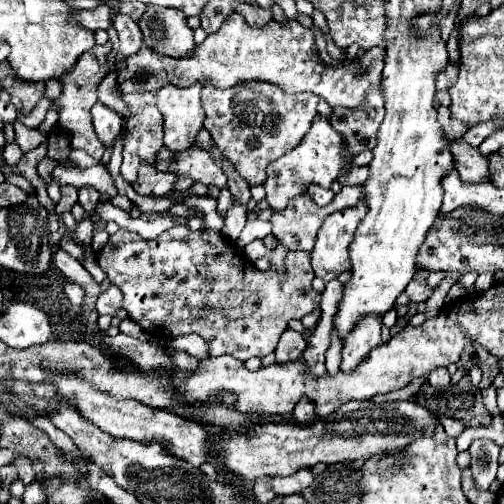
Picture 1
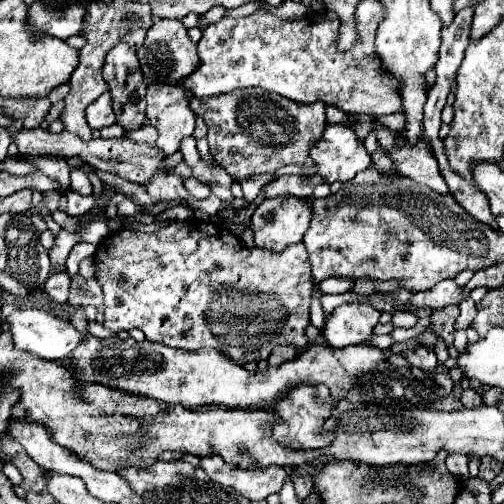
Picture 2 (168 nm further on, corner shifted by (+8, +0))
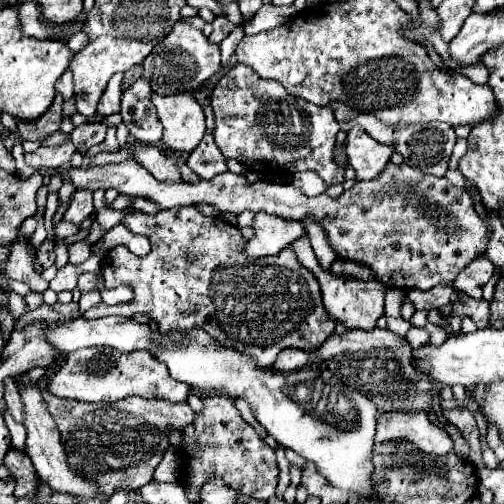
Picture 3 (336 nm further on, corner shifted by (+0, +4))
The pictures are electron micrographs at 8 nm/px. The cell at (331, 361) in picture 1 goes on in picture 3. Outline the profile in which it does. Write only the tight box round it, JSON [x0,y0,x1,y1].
[302,218,336,270]

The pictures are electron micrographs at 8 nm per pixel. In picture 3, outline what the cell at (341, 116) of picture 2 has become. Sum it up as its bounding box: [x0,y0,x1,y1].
[330,102,456,176]

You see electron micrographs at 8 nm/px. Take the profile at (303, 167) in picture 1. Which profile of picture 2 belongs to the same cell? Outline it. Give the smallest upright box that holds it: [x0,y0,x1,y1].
[312,124,372,184]

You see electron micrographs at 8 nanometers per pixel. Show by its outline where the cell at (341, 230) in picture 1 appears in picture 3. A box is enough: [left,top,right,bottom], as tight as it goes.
[44,160,490,290]

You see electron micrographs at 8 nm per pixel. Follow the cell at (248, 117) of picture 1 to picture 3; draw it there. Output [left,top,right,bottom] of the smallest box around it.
[212,64,344,184]

